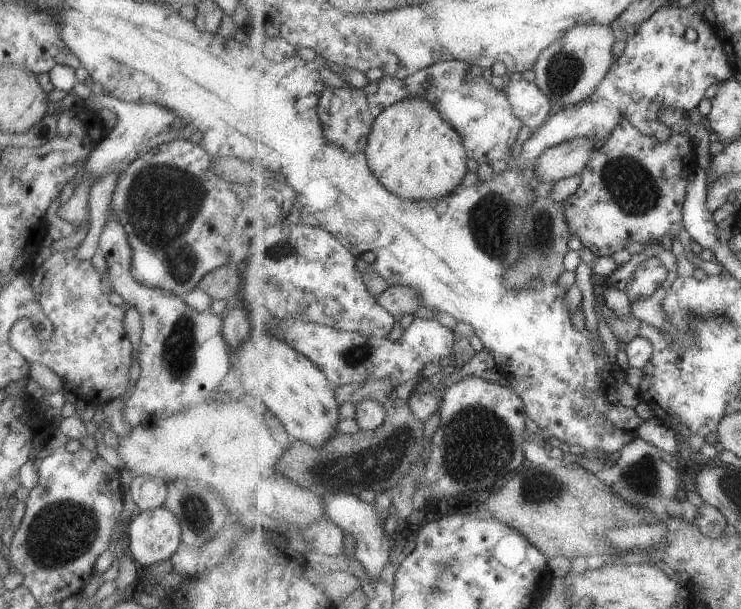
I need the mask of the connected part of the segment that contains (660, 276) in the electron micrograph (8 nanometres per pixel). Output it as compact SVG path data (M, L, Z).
M654 256L642 262L634 274L634 280L627 284L627 295L632 302L652 298L668 280L670 270L661 258Z

